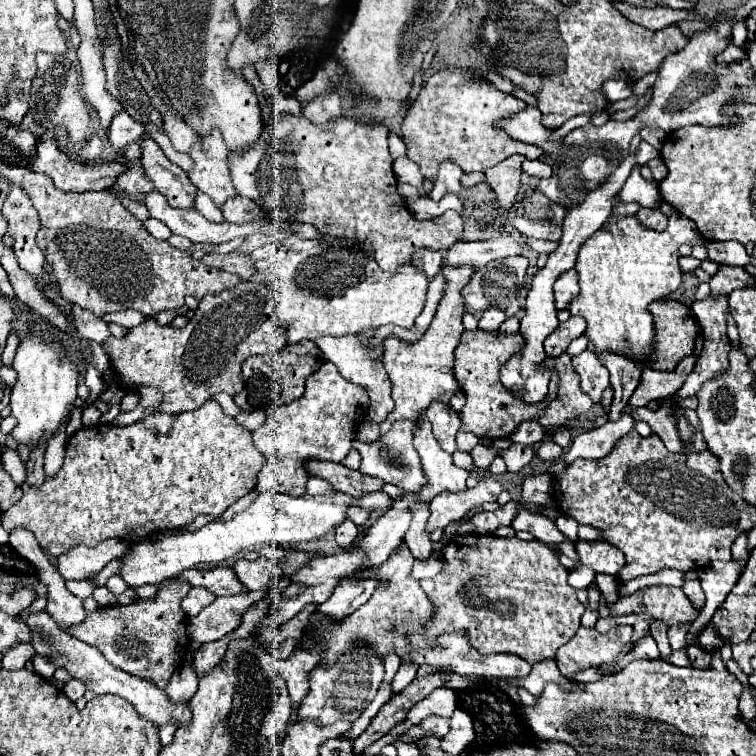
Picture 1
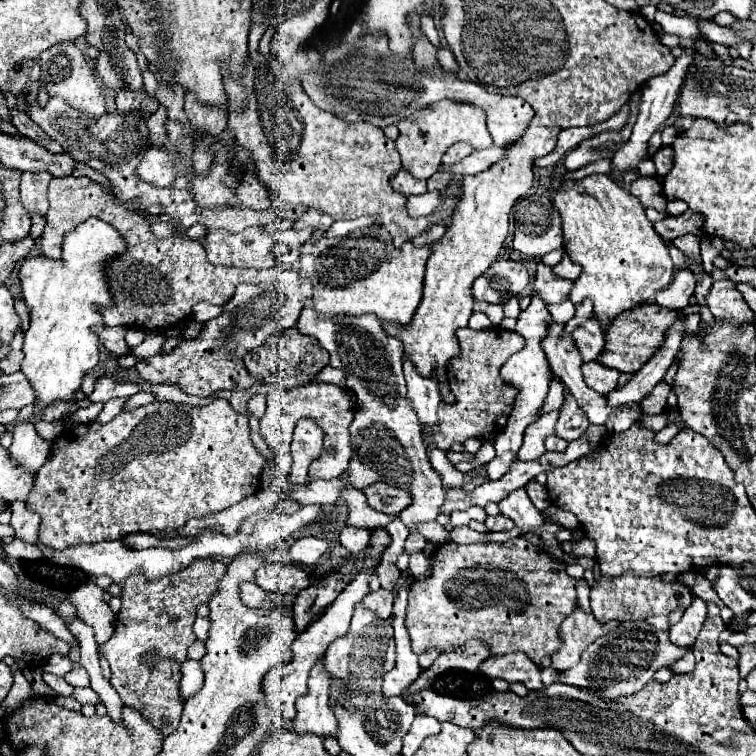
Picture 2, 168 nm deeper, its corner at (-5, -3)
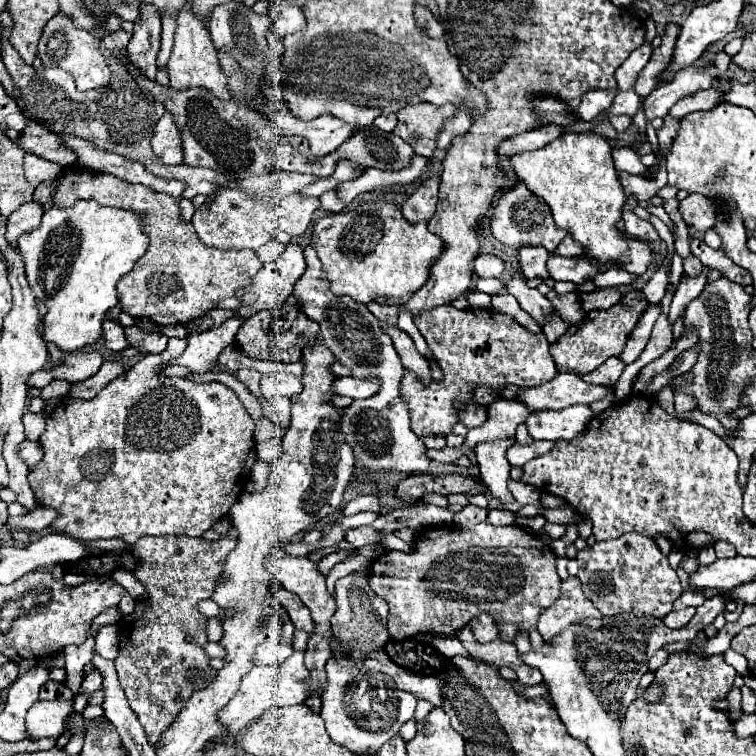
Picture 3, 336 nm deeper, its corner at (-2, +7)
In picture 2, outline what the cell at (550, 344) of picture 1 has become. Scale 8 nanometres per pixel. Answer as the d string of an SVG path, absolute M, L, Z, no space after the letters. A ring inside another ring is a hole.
M583 299L583 301L577 305L577 309L575 309L575 317L573 317L571 321L567 321L565 331L571 333L575 327L579 327L581 323L585 323L585 321L591 317L591 313L593 313L593 303L591 303L591 299Z

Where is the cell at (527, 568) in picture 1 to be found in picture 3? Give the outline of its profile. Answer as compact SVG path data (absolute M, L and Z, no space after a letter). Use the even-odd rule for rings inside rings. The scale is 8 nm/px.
M482 523L472 529L456 525L430 527L418 535L414 553L406 555L402 551L388 551L370 565L370 587L388 603L388 631L398 641L418 633L454 635L476 617L476 613L488 613L490 617L496 617L496 625L500 627L498 637L514 643L520 631L530 633L536 629L540 613L560 597L560 583L562 579L556 573L556 555L552 549L540 539L540 535L518 525L494 527Z

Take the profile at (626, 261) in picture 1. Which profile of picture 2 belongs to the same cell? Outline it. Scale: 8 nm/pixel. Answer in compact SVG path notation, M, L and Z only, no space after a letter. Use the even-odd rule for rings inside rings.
M589 175L579 181L563 179L555 187L557 189L551 197L551 203L561 215L565 251L571 261L581 265L581 275L569 293L569 299L573 303L579 303L583 301L583 297L589 297L595 303L593 313L599 323L609 325L613 321L613 315L633 309L643 301L653 301L655 295L673 281L675 271L665 241L655 235L653 223L645 217L645 207L639 203L639 199L625 191L625 187L611 179L611 175Z

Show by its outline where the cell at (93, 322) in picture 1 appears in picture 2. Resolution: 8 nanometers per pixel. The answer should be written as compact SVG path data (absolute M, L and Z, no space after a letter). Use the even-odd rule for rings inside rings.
M107 325L95 327L95 333L101 339L101 345L117 357L123 357L129 353L129 347L125 343L125 331L127 331L125 327L107 327Z

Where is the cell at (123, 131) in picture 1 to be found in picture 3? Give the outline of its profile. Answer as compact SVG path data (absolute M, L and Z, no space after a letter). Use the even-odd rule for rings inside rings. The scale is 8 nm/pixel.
M140 5L142 19L134 25L132 41L126 47L128 61L140 69L150 81L156 79L156 57L160 53L160 15L152 5Z

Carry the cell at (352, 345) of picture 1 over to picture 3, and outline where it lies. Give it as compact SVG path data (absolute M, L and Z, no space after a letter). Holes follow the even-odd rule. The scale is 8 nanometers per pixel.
M306 245L304 255L306 255L308 269L298 279L298 283L294 285L294 295L296 295L304 315L320 325L320 335L324 339L324 345L334 353L338 363L342 363L344 367L348 367L352 371L352 377L356 377L356 379L378 379L380 381L380 389L378 389L376 395L372 395L368 399L362 399L362 401L354 401L352 405L340 409L340 413L342 413L340 415L340 429L342 429L344 439L348 441L348 445L352 445L356 467L362 469L362 471L368 471L368 473L376 473L376 471L394 471L394 473L406 473L406 475L410 475L410 473L428 473L432 459L426 455L428 449L422 443L422 439L412 433L408 403L404 403L404 399L400 395L400 383L402 383L404 371L402 371L398 353L392 345L392 339L388 337L388 333L384 333L384 329L380 327L380 321L368 311L366 305L360 305L360 303L352 301L350 297L336 297L328 289L328 283L322 279L320 259L316 257L316 251L312 247Z

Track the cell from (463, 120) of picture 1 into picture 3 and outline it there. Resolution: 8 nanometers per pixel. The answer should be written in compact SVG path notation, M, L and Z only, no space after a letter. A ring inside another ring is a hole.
M416 103L400 109L396 113L398 125L392 133L402 137L408 145L412 145L416 155L430 157L436 149L436 137L444 127L446 119L452 119L458 113L456 105L432 105L432 103Z

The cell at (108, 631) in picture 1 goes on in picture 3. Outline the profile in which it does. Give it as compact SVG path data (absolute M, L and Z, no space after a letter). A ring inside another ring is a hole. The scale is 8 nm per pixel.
M148 535L132 545L132 553L136 553L136 559L140 561L132 573L144 585L146 599L136 601L134 611L122 617L120 627L124 637L114 665L128 703L152 745L160 741L160 735L176 719L188 697L206 685L214 673L202 651L202 645L206 643L206 617L198 613L196 603L214 593L224 561L234 545L236 539L232 537L204 541L186 535Z

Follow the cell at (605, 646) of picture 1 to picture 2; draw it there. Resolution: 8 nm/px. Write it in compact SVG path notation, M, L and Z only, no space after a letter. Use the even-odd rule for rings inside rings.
M579 605L567 615L567 619L559 627L559 639L561 647L551 655L551 665L557 671L565 671L579 663L579 655L583 653L583 647L587 643L595 641L599 635L605 635L605 625L599 623L593 613L583 611Z

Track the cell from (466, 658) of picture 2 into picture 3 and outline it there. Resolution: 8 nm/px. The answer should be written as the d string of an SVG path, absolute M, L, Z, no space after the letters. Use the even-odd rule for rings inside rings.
M486 613L482 615L476 615L470 623L468 623L472 635L476 637L476 641L480 643L490 643L498 637L498 627L496 627L496 621L492 617L488 617Z

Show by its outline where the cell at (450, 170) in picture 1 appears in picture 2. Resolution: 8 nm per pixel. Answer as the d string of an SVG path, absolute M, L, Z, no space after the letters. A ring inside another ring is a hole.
M451 145L451 147L447 149L447 153L443 155L442 162L457 163L457 161L465 159L471 151L473 151L473 147L469 147L469 145Z

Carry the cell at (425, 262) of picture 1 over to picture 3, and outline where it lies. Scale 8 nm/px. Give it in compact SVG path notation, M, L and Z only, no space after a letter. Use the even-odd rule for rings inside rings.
M432 175L420 189L416 189L408 201L402 205L402 215L410 223L430 221L436 213L436 197L438 197L438 175Z

